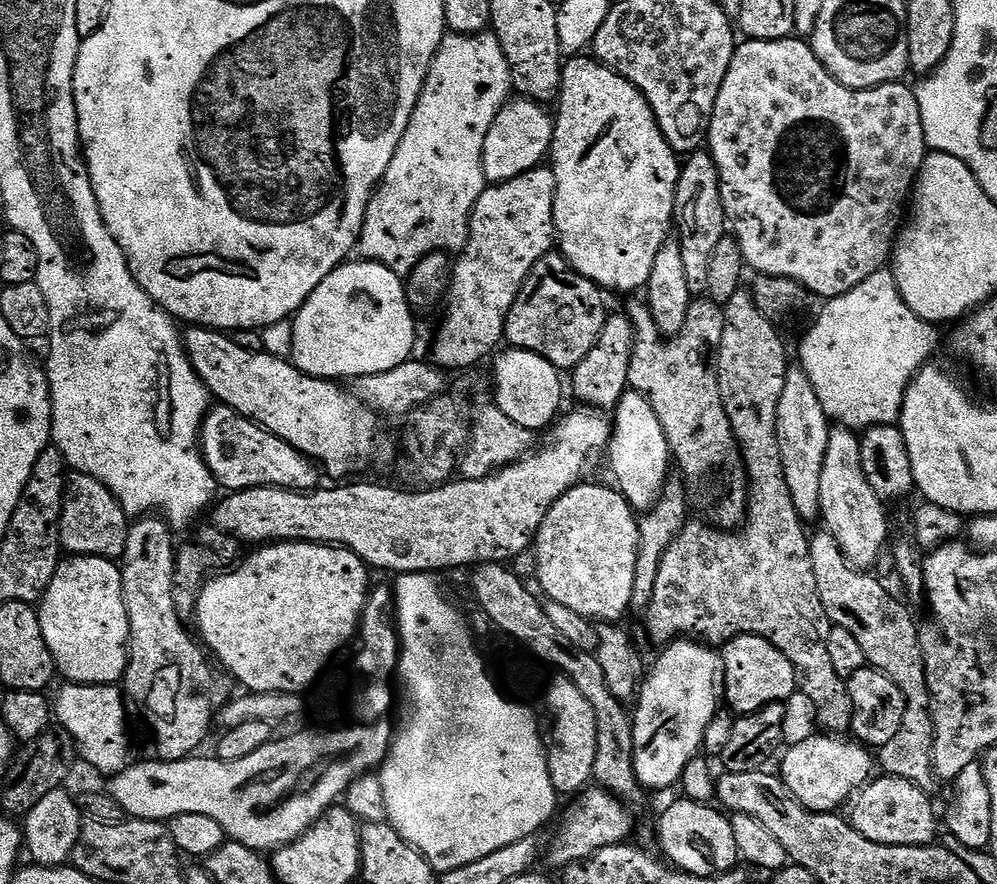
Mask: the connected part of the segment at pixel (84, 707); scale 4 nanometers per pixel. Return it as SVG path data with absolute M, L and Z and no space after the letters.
M71 682L63 685L65 688L54 696L54 716L59 727L63 731L70 733L72 739L76 741L79 751L82 753L82 760L85 760L92 768L97 768L100 772L115 774L128 767L130 757L128 757L128 712L124 709L126 697L119 687L110 684L73 684Z

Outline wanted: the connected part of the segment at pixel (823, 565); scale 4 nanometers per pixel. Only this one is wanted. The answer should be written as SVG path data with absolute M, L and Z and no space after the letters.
M820 530L817 536L813 535L810 540L810 551L812 553L812 569L816 575L816 589L820 592L820 600L824 609L828 612L831 623L841 624L848 632L856 635L860 648L871 667L884 672L897 689L906 697L904 709L904 721L900 727L900 733L888 744L879 749L878 764L884 767L883 771L890 776L897 776L903 780L909 780L917 789L931 789L934 781L934 769L932 763L933 722L930 710L930 696L928 694L924 678L924 666L922 650L919 649L919 627L917 621L912 621L912 616L875 580L868 576L867 571L857 570L849 564L842 554L838 542L826 530Z

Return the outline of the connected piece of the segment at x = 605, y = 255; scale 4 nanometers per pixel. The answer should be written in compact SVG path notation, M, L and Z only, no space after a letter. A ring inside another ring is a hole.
M572 58L563 65L560 74L560 87L558 89L558 100L560 96L560 113L555 113L554 127L552 130L552 146L550 149L550 167L556 179L556 201L554 202L554 222L556 223L556 240L558 251L565 256L569 264L578 274L582 274L587 280L593 280L599 284L601 289L613 288L616 292L632 292L635 288L643 289L647 285L650 274L654 270L654 258L658 258L658 250L661 241L665 239L666 233L660 224L668 219L673 219L677 211L676 206L676 184L680 181L680 170L682 167L677 153L669 146L667 138L656 124L656 116L648 105L648 100L640 93L639 88L631 79L625 78L619 71L613 70L609 65L600 63L595 58ZM644 239L652 240L644 244Z

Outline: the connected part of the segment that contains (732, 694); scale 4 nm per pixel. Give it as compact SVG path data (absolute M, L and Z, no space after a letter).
M736 636L722 648L722 696L728 699L736 714L762 710L768 704L787 701L798 691L796 672L790 661L772 645L771 639L763 636Z

